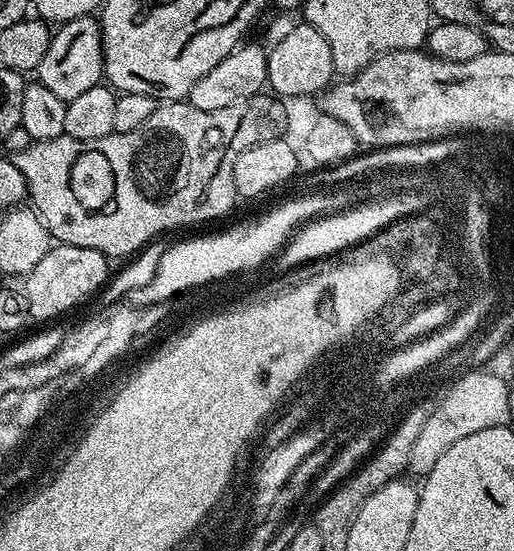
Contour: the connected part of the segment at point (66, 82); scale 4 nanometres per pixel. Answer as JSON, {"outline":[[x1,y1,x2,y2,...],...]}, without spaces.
{"outline":[[86,16,70,22,60,23,49,39,47,56,39,60,35,71,36,81,48,88,54,96,59,96,68,104,87,92,87,88,95,88,102,81,105,72,105,61,101,48,101,24,96,17]]}

